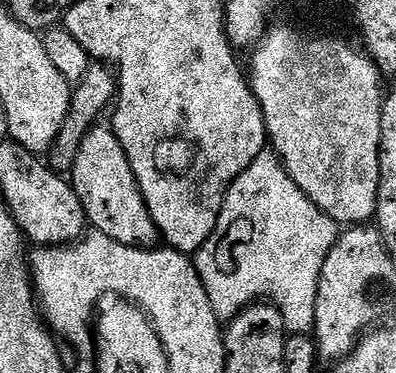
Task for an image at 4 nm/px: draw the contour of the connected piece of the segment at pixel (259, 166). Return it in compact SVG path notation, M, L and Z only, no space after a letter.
M265 151L257 155L252 165L229 187L217 227L211 238L194 254L193 264L220 322L230 323L248 305L267 302L281 311L288 334L307 335L315 327L321 267L325 267L325 259L339 241L340 232L340 226L321 212L303 194L301 187L297 187L297 183L293 183L279 156L273 151Z

